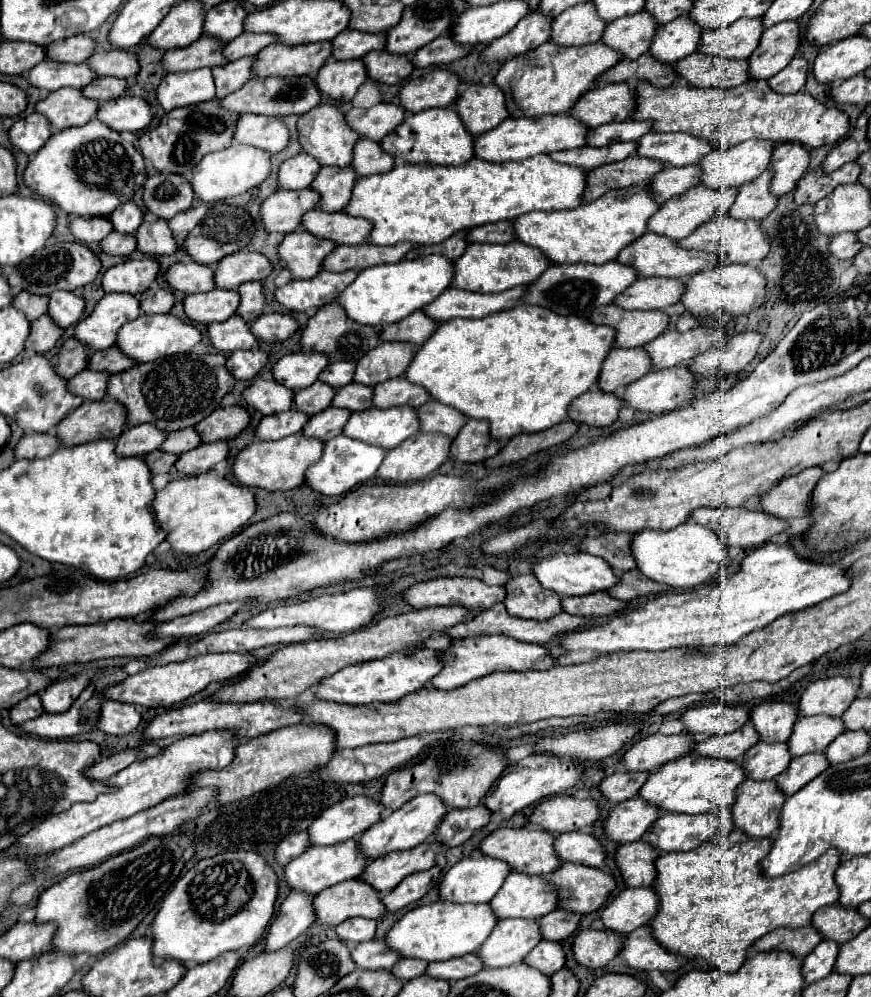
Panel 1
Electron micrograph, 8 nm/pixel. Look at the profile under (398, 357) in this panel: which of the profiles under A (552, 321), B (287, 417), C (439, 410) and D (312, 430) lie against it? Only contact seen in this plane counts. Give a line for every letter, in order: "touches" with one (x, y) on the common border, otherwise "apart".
A: touches (410, 362)
B: apart
C: apart
D: apart

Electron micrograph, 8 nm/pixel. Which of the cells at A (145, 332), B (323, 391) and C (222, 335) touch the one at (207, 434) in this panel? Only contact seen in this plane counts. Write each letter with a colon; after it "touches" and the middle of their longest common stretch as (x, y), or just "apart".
A: apart
B: apart
C: apart

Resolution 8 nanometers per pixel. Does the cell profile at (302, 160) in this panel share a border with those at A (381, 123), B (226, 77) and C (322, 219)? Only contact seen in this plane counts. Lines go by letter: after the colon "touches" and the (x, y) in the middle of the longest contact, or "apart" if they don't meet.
A: apart
B: apart
C: apart

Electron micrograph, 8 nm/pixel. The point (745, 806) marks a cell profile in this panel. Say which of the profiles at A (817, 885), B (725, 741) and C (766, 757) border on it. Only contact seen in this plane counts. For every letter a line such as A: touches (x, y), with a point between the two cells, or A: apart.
A: touches (750, 836)
B: apart
C: touches (761, 779)

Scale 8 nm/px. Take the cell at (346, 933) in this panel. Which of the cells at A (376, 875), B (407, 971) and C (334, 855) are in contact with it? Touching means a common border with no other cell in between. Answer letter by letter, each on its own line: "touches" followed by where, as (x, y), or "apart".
A: apart
B: apart
C: apart

